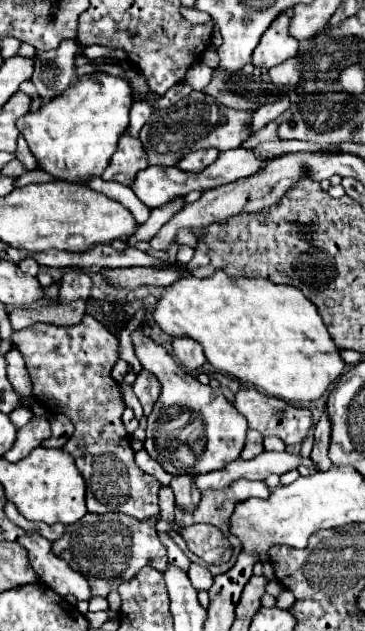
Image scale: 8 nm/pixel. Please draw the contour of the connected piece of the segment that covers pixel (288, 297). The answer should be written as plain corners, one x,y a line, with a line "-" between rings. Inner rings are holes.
219,271
209,279
179,279
173,285
165,287
153,317
167,335
195,339
215,369
237,377
241,383
260,393
295,405
317,401
347,367
321,315
317,313
317,307
299,289
275,285
267,279
225,279
225,275

